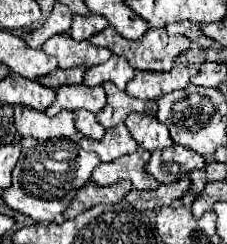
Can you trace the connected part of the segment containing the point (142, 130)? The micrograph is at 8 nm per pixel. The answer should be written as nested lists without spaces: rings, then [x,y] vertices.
[[[130,113],[124,125],[130,129],[132,137],[142,149],[156,151],[172,147],[172,139],[168,133],[168,127],[160,123],[154,115],[142,115],[142,113]]]

